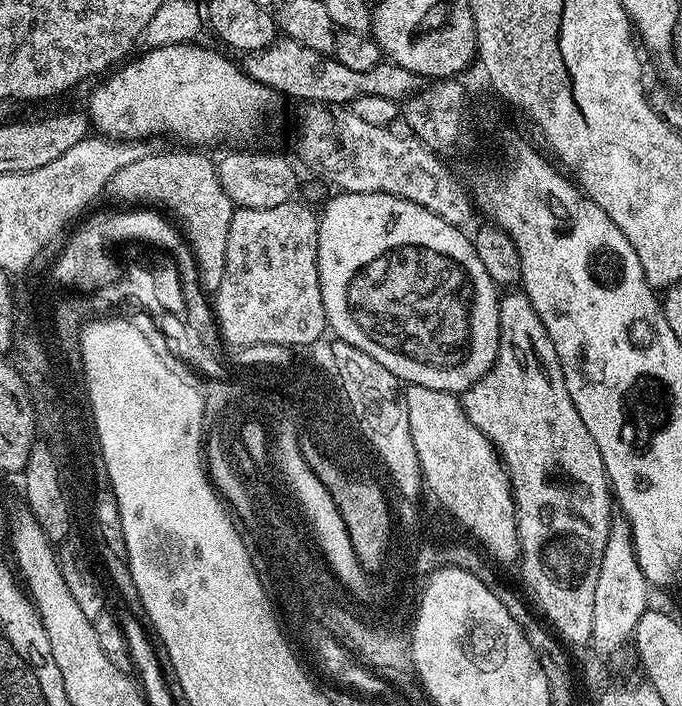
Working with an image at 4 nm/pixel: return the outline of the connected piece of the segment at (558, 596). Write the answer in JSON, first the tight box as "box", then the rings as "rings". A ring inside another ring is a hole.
{"box":[460,290,614,645],"rings":[[[508,290],[500,296],[500,305],[498,306],[498,354],[496,360],[492,363],[492,368],[474,386],[470,386],[460,396],[460,404],[464,407],[466,418],[486,438],[497,452],[500,453],[501,460],[504,461],[504,467],[508,470],[508,479],[512,482],[512,497],[516,500],[516,529],[520,539],[520,554],[518,565],[520,564],[520,576],[524,579],[526,587],[532,591],[532,596],[536,599],[539,615],[550,625],[551,631],[565,645],[584,644],[587,645],[591,638],[593,629],[593,611],[594,611],[594,590],[597,589],[598,574],[601,573],[603,551],[606,550],[606,542],[611,532],[611,526],[614,523],[612,517],[612,508],[614,512],[614,496],[611,492],[608,482],[608,475],[604,472],[604,463],[602,454],[598,454],[598,446],[594,446],[594,438],[590,438],[590,430],[586,430],[578,410],[574,410],[574,402],[570,402],[570,390],[566,390],[566,382],[562,374],[562,366],[558,362],[558,350],[554,350],[554,342],[550,342],[550,334],[538,318],[538,310],[534,310],[534,302],[523,290]]]}

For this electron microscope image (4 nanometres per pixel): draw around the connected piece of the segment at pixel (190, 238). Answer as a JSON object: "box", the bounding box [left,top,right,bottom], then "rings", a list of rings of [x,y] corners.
{"box":[106,151,234,294],"rings":[[[149,151],[138,162],[118,170],[110,178],[106,192],[120,203],[117,205],[143,206],[167,213],[192,248],[205,293],[215,294],[218,286],[222,286],[222,273],[226,270],[226,238],[230,238],[234,205],[226,190],[222,190],[216,160],[204,153],[207,151],[190,151],[194,152]]]}

